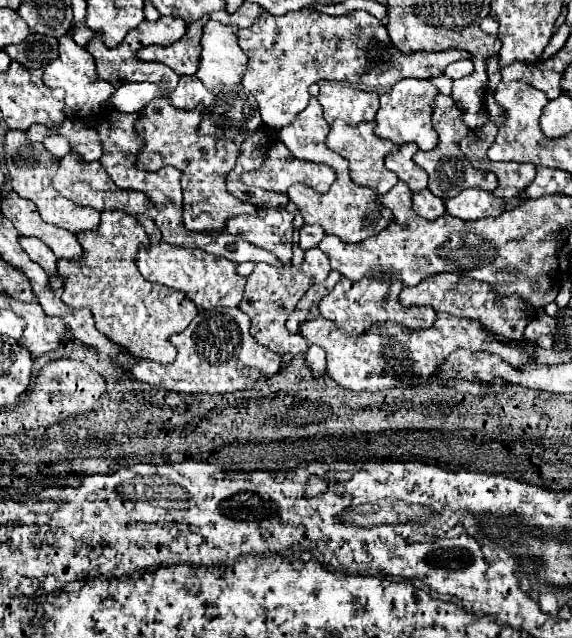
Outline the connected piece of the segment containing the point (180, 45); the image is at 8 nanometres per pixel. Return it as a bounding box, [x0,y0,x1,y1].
[136,21,204,75]

